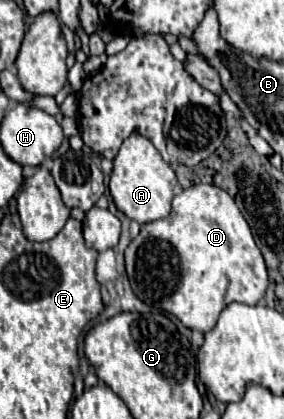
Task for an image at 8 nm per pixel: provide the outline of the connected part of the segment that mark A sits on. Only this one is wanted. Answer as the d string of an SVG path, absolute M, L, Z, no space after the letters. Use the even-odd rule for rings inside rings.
M132 133L114 157L114 171L110 175L110 195L116 207L140 225L164 219L170 215L170 203L174 191L178 189L178 179L174 169L162 159L152 141L140 133Z

